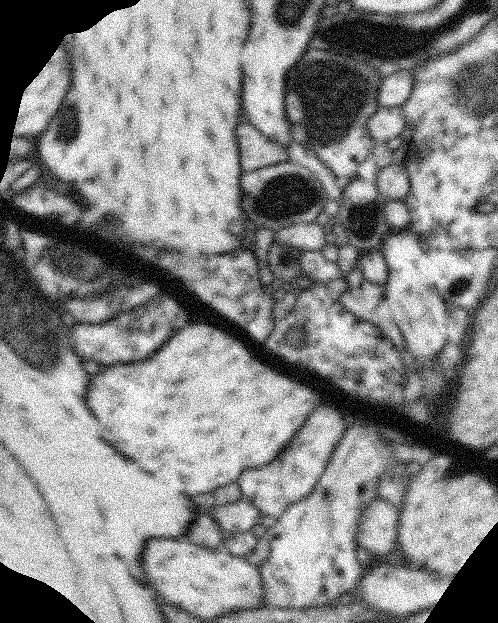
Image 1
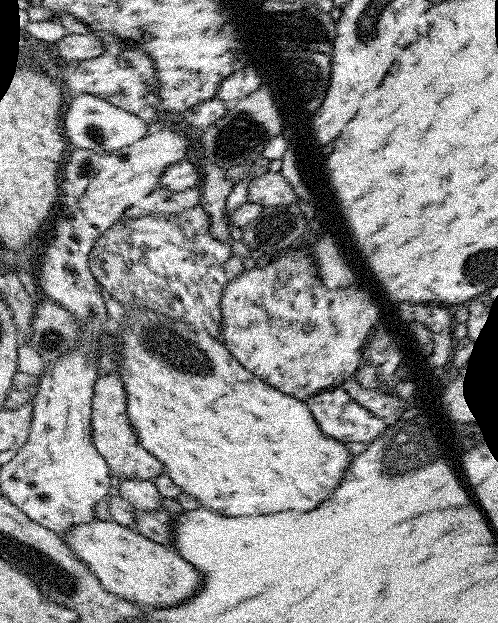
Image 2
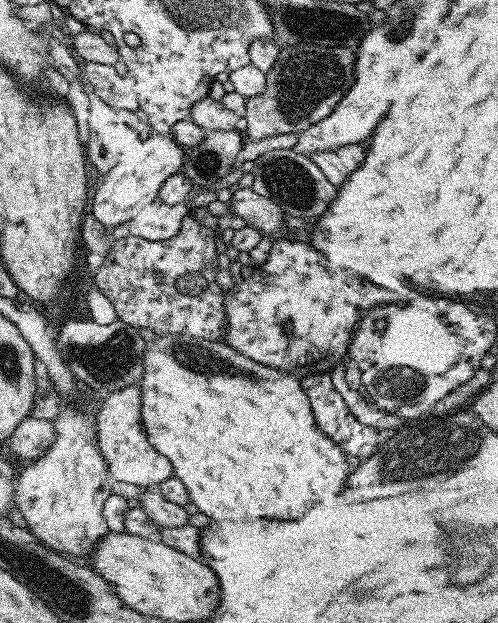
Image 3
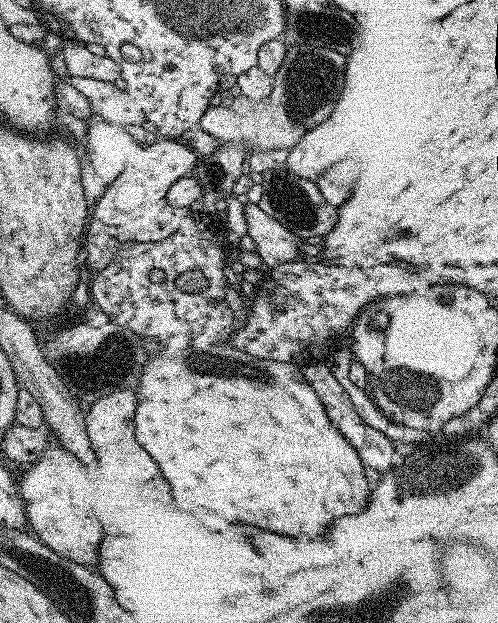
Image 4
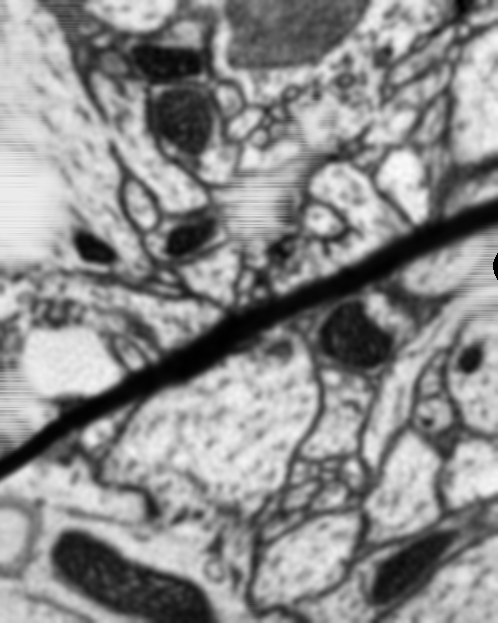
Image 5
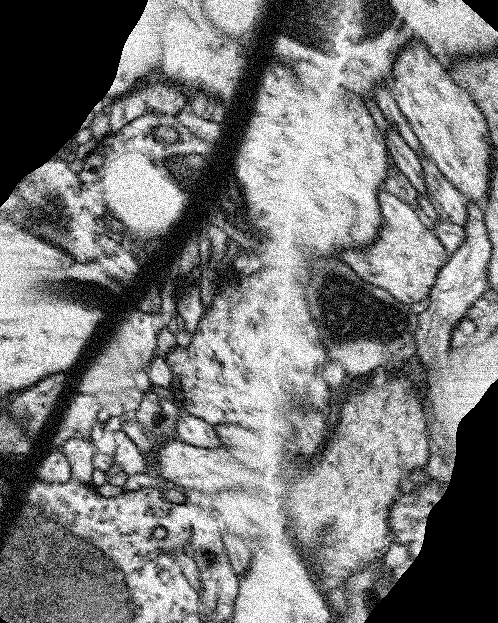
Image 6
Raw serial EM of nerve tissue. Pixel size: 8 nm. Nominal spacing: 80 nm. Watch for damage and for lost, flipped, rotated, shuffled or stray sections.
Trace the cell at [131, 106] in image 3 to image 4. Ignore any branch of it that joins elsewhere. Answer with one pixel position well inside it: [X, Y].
[117, 106]

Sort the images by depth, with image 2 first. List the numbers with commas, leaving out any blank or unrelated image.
2, 1, 3, 4, 5, 6

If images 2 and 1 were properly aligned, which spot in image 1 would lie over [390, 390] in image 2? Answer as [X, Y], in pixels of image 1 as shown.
[103, 289]

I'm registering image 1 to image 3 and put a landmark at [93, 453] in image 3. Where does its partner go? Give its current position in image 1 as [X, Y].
[305, 503]

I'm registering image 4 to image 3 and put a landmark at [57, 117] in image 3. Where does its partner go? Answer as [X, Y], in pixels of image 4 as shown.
[46, 133]

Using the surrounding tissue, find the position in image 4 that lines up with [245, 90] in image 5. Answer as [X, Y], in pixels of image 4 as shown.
[260, 56]

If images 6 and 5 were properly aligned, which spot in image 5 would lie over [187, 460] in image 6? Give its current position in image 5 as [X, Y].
[323, 189]

